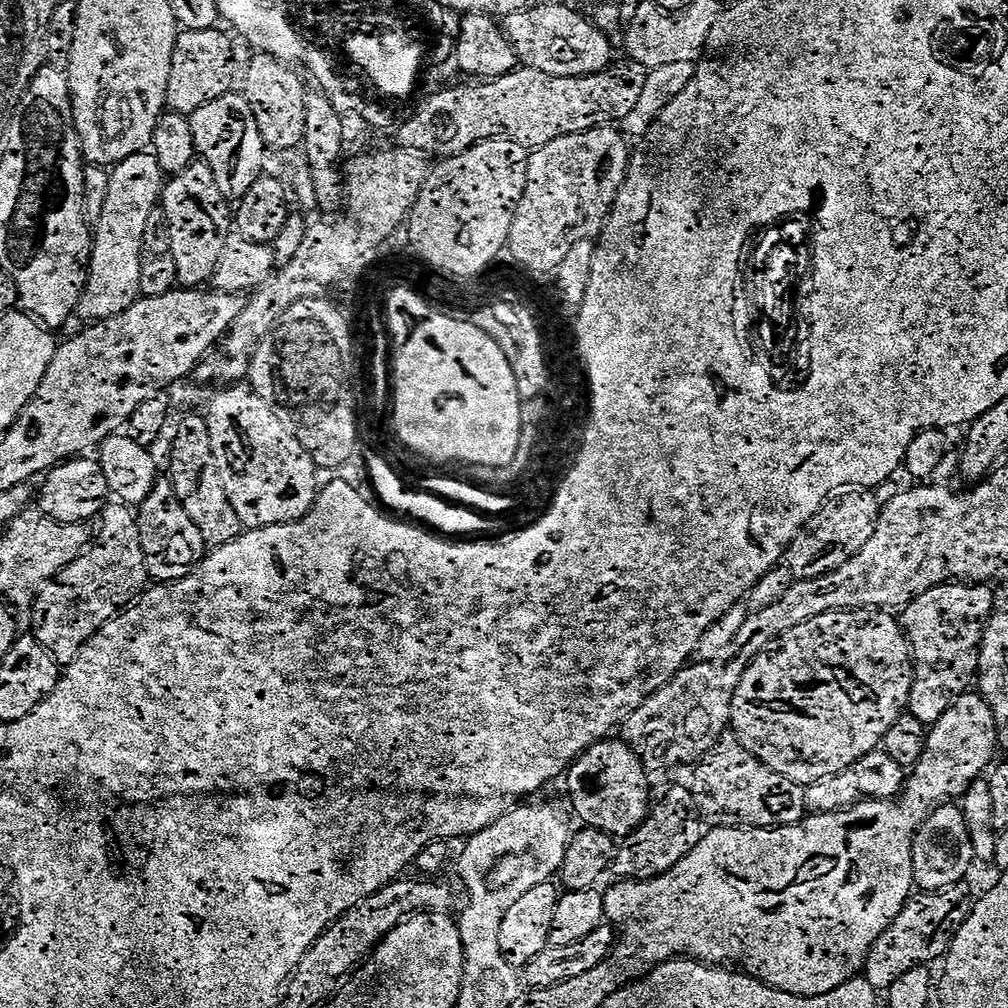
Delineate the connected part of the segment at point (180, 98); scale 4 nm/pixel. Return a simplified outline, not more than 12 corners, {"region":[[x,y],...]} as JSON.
{"region":[[177,35],[167,107],[191,114],[233,91],[233,37]]}

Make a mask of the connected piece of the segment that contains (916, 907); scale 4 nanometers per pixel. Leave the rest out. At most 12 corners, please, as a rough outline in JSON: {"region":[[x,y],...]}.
{"region":[[963,887],[924,892],[872,947],[866,979],[887,990],[947,957],[972,912]]}

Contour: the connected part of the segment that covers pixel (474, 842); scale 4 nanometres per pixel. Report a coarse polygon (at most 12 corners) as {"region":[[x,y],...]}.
{"region":[[520,802],[467,837],[461,928],[490,928],[559,873],[567,807]]}

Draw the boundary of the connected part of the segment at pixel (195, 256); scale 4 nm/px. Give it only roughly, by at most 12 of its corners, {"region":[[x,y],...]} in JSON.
{"region":[[210,166],[164,188],[168,240],[185,288],[211,281],[234,212]]}

